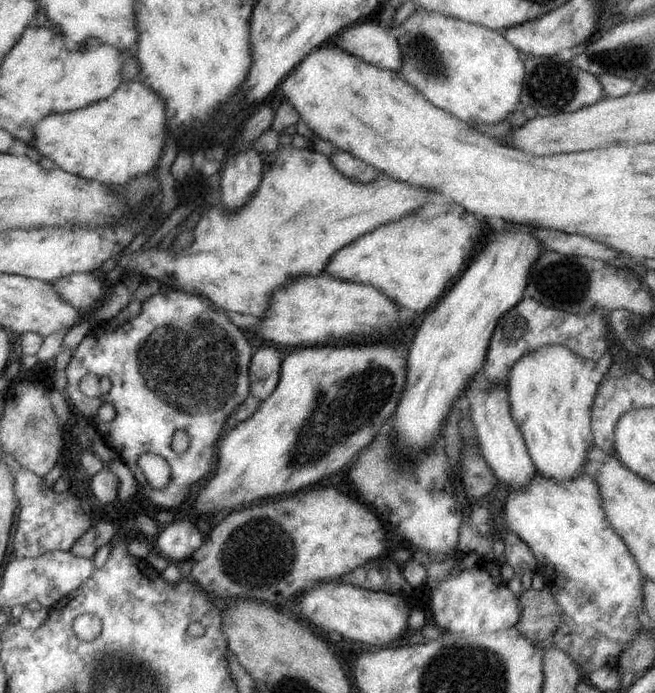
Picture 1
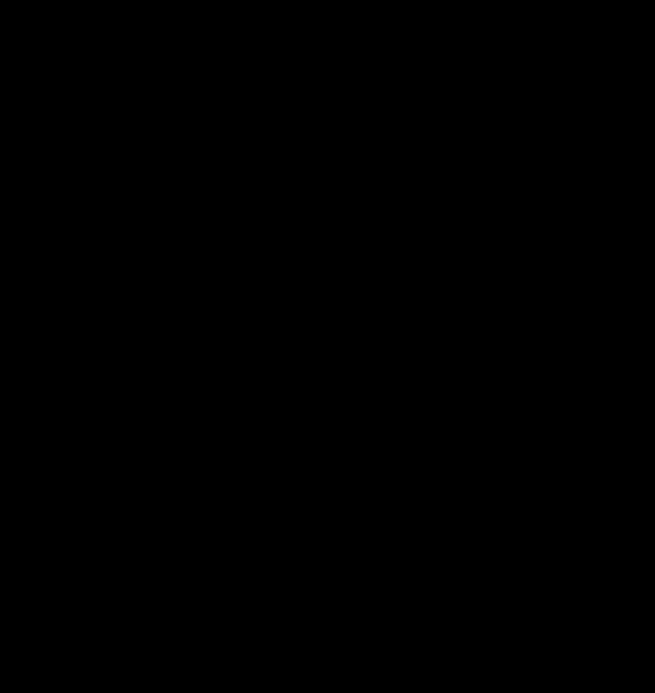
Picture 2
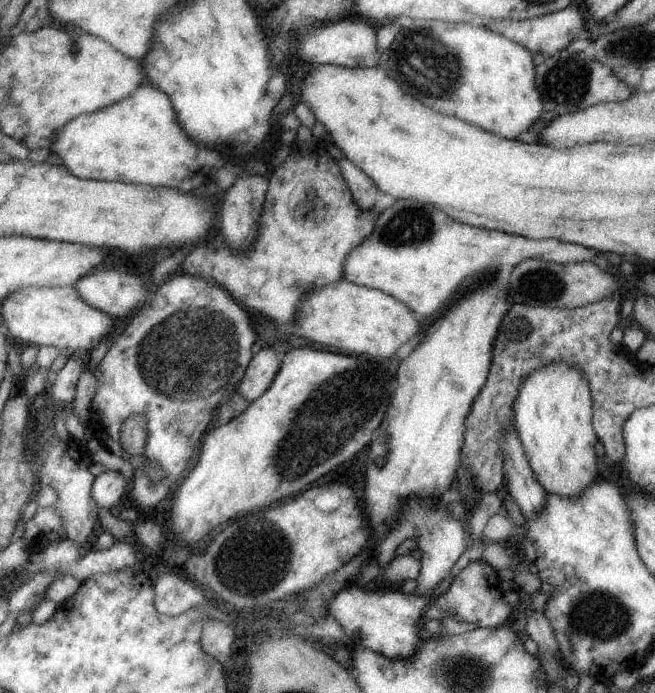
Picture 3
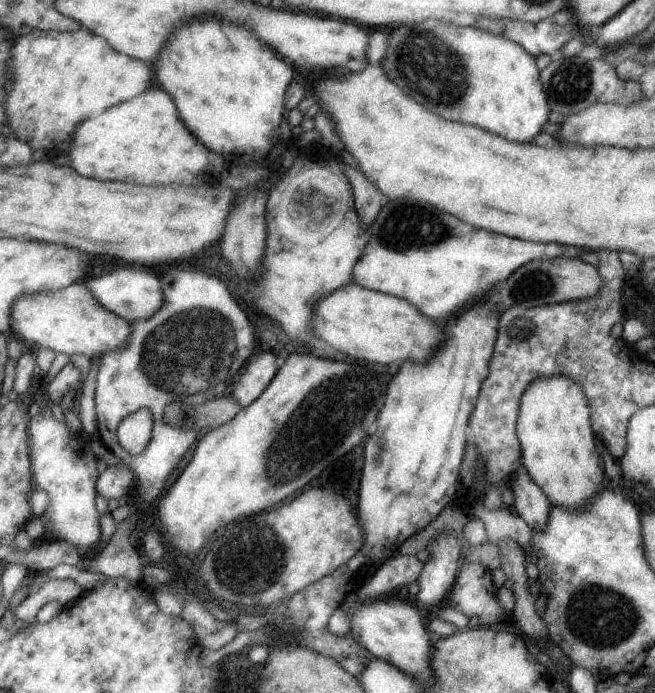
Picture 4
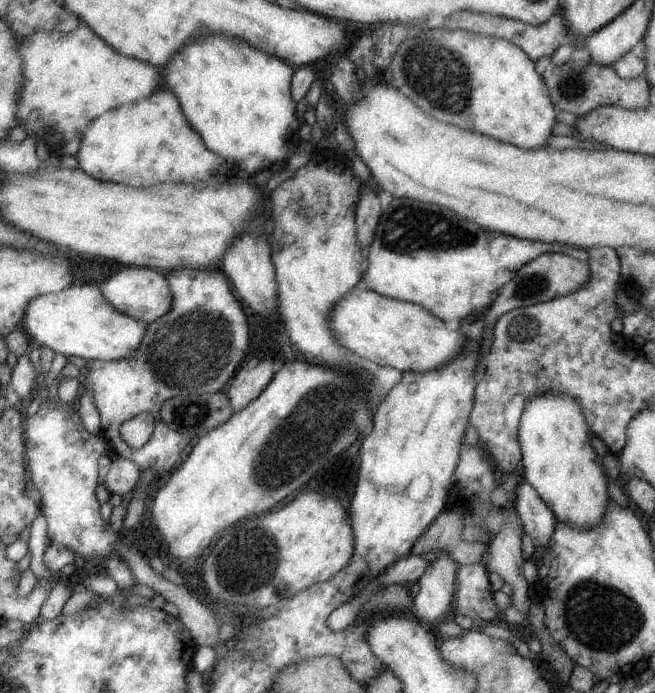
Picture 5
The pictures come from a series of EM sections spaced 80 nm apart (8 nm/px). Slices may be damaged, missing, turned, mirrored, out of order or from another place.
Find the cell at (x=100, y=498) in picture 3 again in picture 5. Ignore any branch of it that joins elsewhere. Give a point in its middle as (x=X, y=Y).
(x=122, y=477)

